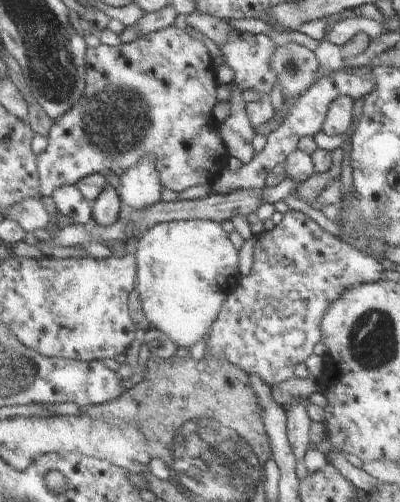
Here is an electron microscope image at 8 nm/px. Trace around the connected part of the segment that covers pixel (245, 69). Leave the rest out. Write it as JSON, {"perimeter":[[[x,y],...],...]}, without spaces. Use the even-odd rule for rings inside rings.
{"perimeter":[[[234,32],[231,34],[231,41],[218,48],[233,71],[233,81],[241,90],[253,90],[262,99],[269,98],[270,92],[274,90],[274,84],[279,80],[278,73],[272,68],[272,59],[277,49],[272,38],[262,33]]]}

